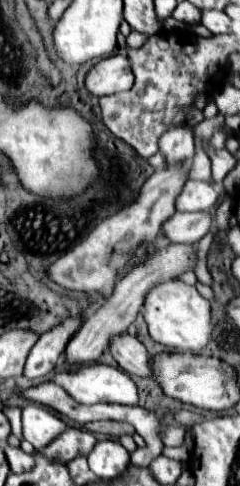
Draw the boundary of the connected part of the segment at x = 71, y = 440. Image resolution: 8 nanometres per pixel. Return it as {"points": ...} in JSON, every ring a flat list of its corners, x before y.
{"points":[[67,427,63,431,63,435,59,435,57,439,53,439,43,453,51,459,69,463,71,459,75,459,77,455,89,455,89,451,95,447,97,437,87,431,87,429,75,429,75,427]]}

